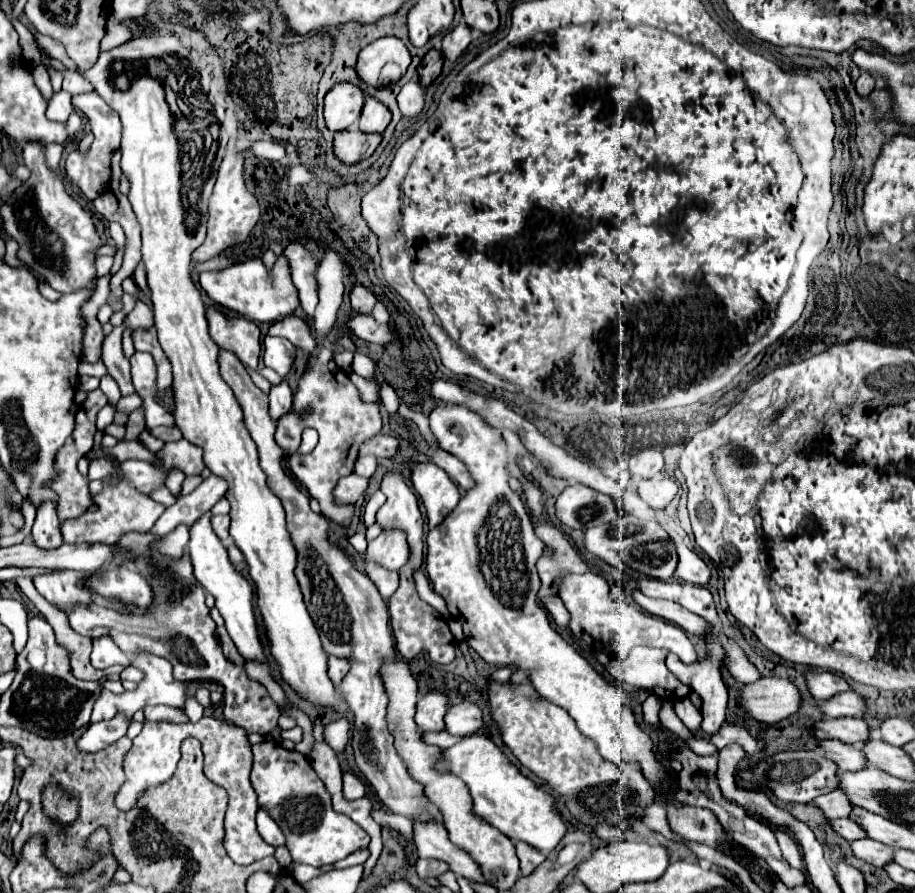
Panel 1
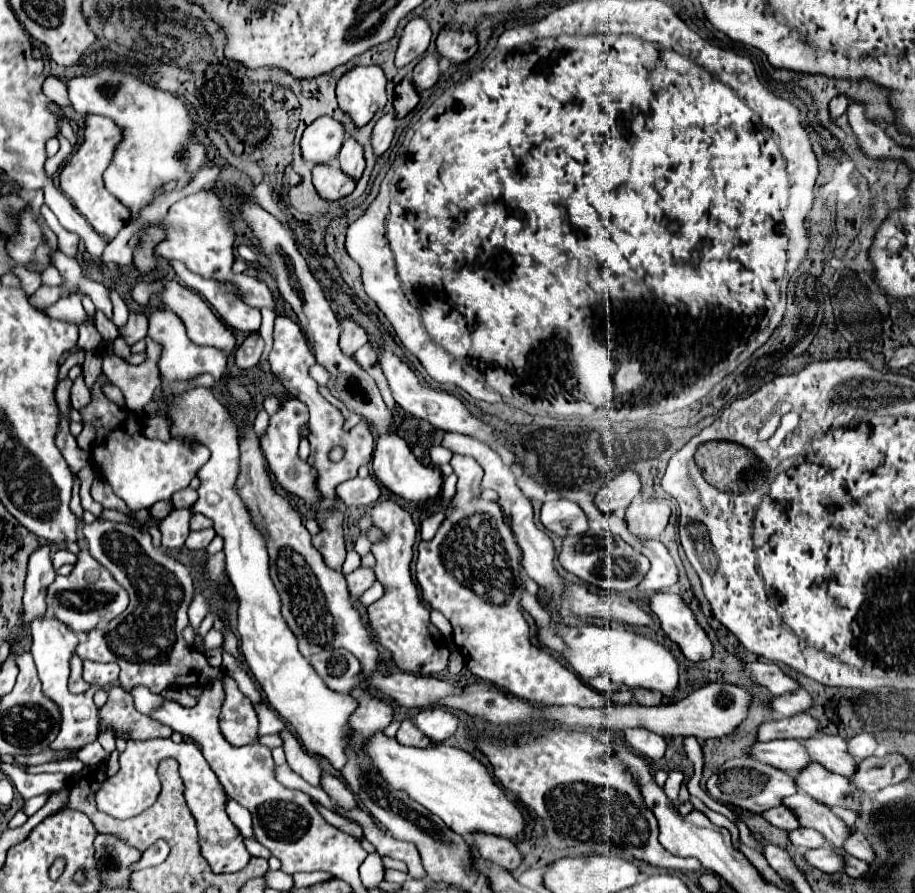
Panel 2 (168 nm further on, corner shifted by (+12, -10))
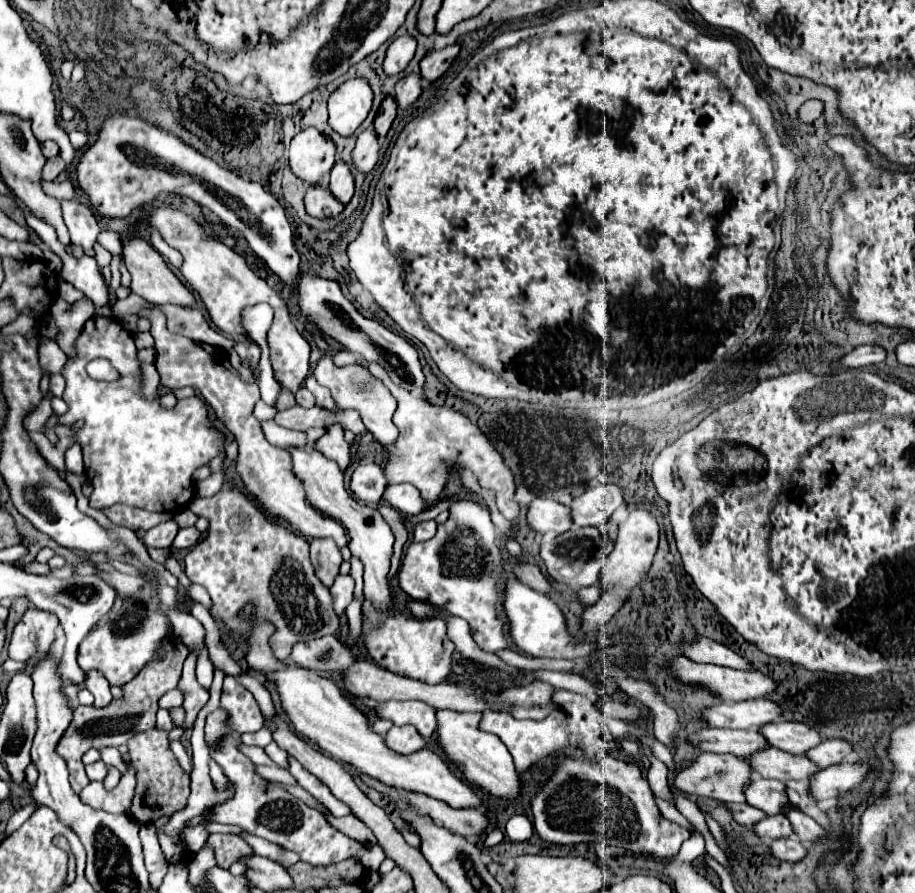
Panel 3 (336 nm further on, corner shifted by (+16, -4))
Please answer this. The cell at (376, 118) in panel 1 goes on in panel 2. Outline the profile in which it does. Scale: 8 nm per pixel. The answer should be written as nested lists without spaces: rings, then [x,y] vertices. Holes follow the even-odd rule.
[[[348,136],[344,140],[344,146],[340,150],[340,158],[338,160],[340,160],[342,170],[348,176],[354,176],[354,178],[362,176],[362,170],[364,170],[364,148],[354,136]]]

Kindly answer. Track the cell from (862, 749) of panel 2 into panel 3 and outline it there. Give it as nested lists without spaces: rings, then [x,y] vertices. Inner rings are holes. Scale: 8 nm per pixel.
[[[824,740],[820,742],[820,746],[814,746],[814,750],[808,750],[806,758],[814,760],[816,766],[820,768],[828,768],[832,764],[838,764],[850,752],[852,752],[852,746],[846,740]]]

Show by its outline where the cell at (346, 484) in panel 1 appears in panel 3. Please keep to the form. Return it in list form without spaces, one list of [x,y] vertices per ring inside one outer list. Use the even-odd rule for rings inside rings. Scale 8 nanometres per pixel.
[[[360,464],[354,474],[352,474],[352,482],[350,488],[354,492],[354,496],[358,500],[362,500],[364,504],[378,504],[382,498],[382,492],[386,488],[386,478],[384,478],[384,470],[376,464]]]

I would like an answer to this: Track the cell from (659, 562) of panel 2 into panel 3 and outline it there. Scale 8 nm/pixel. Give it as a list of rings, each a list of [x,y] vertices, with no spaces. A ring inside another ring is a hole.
[[[594,585],[582,588],[577,592],[578,600],[584,605],[594,604],[602,594],[602,586]]]

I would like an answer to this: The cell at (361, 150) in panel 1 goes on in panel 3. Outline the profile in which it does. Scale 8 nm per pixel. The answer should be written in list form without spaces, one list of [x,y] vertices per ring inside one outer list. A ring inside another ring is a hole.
[[[310,186],[306,190],[304,204],[306,204],[306,212],[318,220],[336,218],[344,212],[344,206],[330,194],[326,186]]]

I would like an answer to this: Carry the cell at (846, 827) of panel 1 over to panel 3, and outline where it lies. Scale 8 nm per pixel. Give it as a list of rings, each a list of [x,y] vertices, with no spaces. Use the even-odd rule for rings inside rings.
[[[766,816],[764,820],[756,822],[754,824],[754,830],[760,838],[784,838],[784,836],[790,836],[792,834],[792,826],[790,822],[784,818],[784,816]]]

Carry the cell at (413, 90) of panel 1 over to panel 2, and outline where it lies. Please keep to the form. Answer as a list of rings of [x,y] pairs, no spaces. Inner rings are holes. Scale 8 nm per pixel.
[[[386,112],[374,126],[372,130],[372,146],[374,146],[374,154],[380,156],[382,152],[386,152],[392,144],[392,138],[394,138],[394,132],[398,128],[398,116],[396,112]]]

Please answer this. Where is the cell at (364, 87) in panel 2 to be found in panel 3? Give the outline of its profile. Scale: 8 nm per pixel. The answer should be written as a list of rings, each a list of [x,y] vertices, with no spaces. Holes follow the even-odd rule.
[[[352,78],[344,82],[328,100],[328,124],[340,136],[352,136],[356,128],[366,120],[372,106],[372,88],[364,78]]]

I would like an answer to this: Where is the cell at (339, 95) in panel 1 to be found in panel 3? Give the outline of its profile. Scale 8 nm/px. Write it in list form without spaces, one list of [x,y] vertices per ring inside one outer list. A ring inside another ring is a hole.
[[[308,128],[292,138],[290,144],[290,168],[308,186],[320,186],[324,176],[336,162],[334,142],[320,134],[316,128]]]

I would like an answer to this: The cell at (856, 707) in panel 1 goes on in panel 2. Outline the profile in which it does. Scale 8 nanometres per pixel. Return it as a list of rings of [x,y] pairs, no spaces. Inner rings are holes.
[[[804,690],[788,692],[784,696],[776,696],[772,702],[772,716],[774,718],[792,718],[796,714],[808,712],[814,706],[814,698]]]

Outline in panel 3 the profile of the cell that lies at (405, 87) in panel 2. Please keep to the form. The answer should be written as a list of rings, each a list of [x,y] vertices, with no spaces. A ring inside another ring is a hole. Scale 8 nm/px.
[[[388,96],[388,98],[382,100],[382,104],[376,112],[376,118],[374,118],[376,136],[386,136],[386,132],[390,130],[394,118],[396,118],[396,104],[394,104],[394,98]]]

